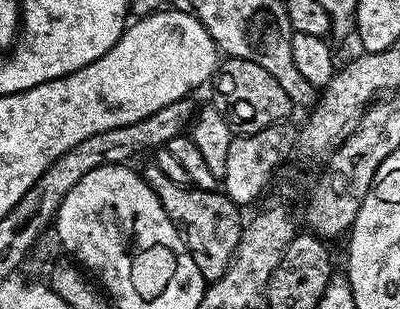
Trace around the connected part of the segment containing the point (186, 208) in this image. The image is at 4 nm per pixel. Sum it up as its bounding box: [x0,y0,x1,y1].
[144,161,244,284]

